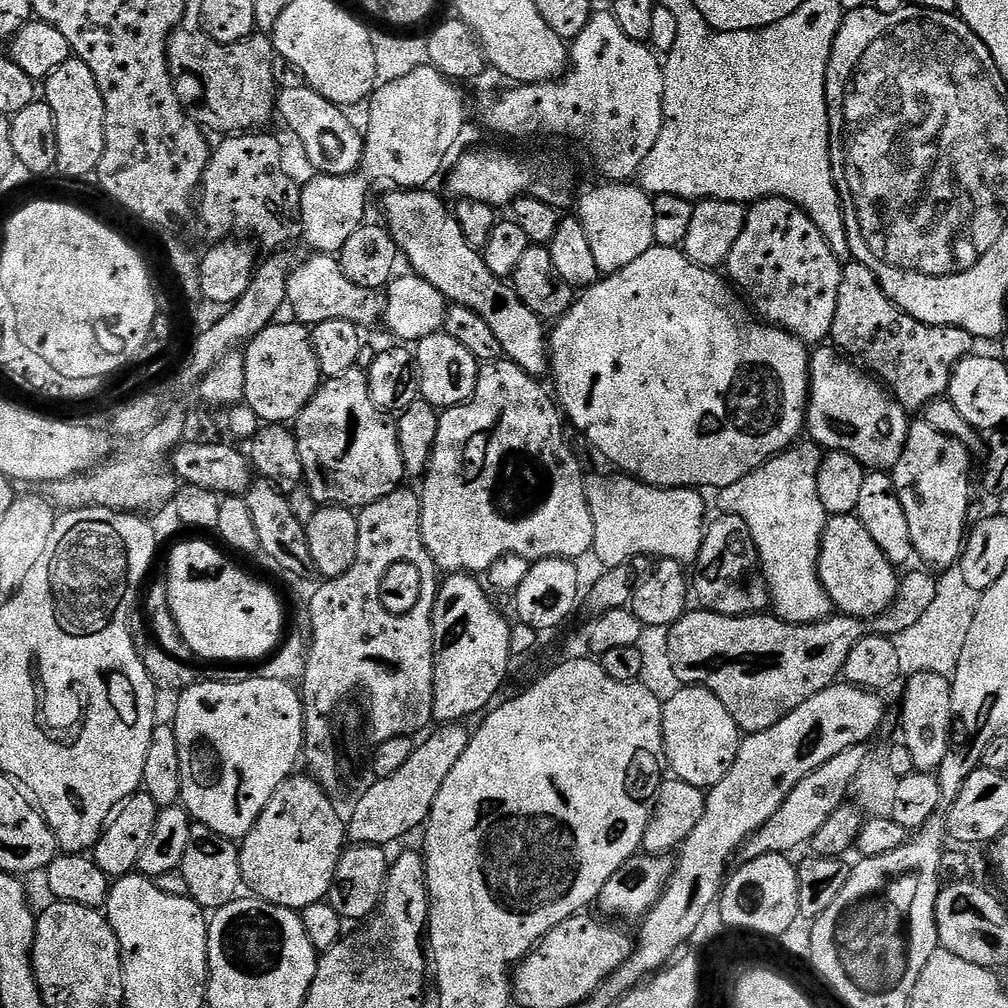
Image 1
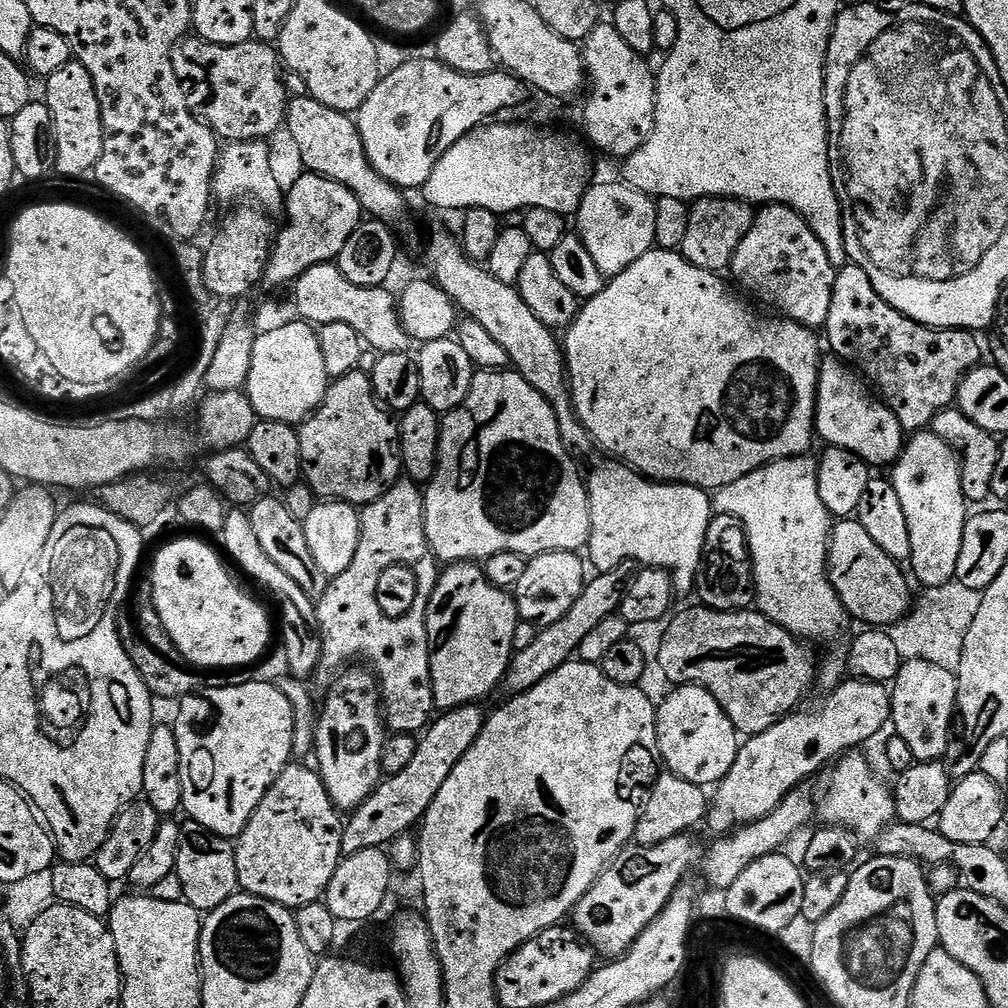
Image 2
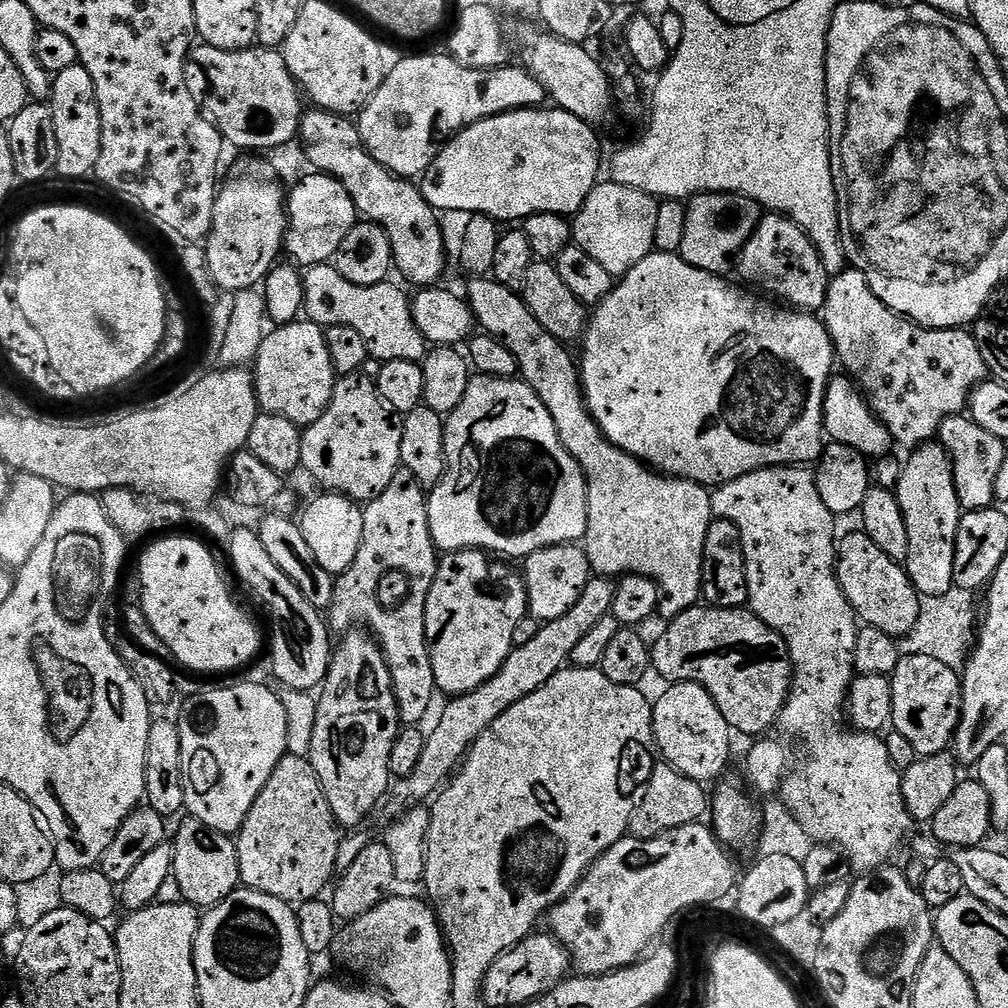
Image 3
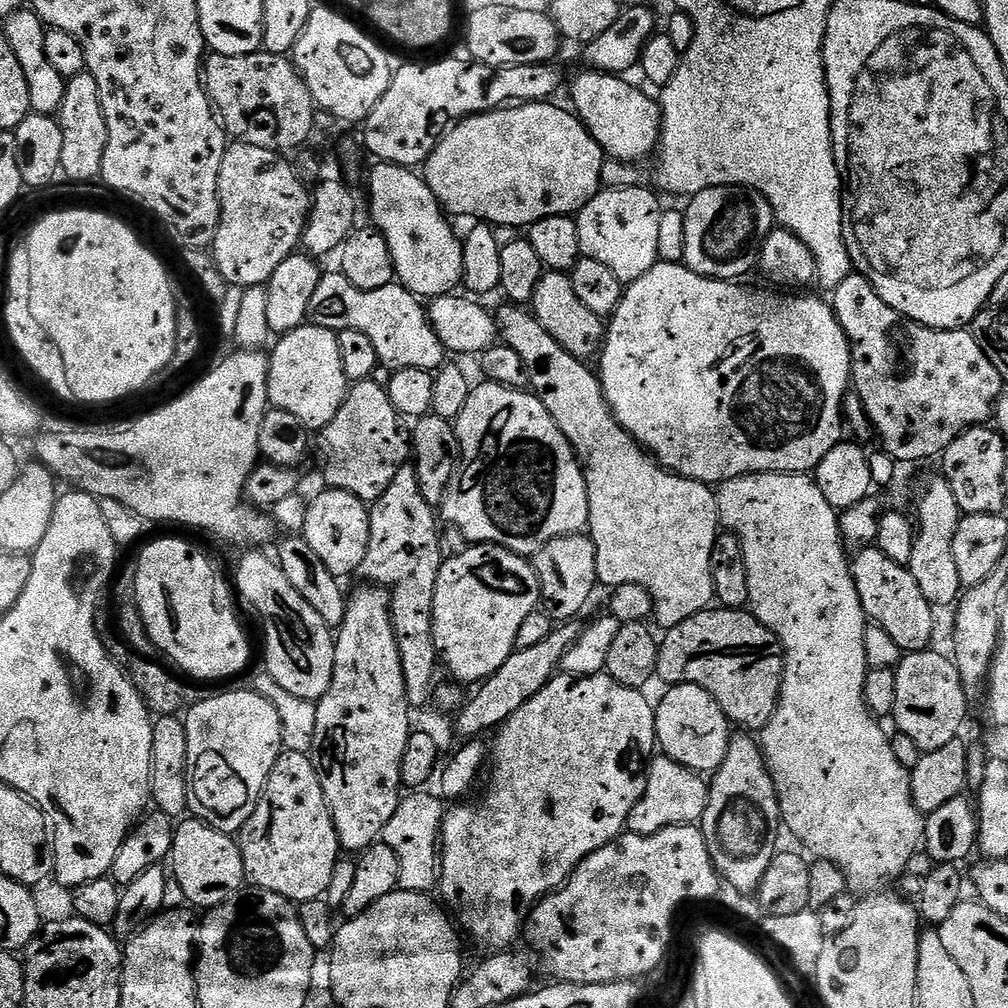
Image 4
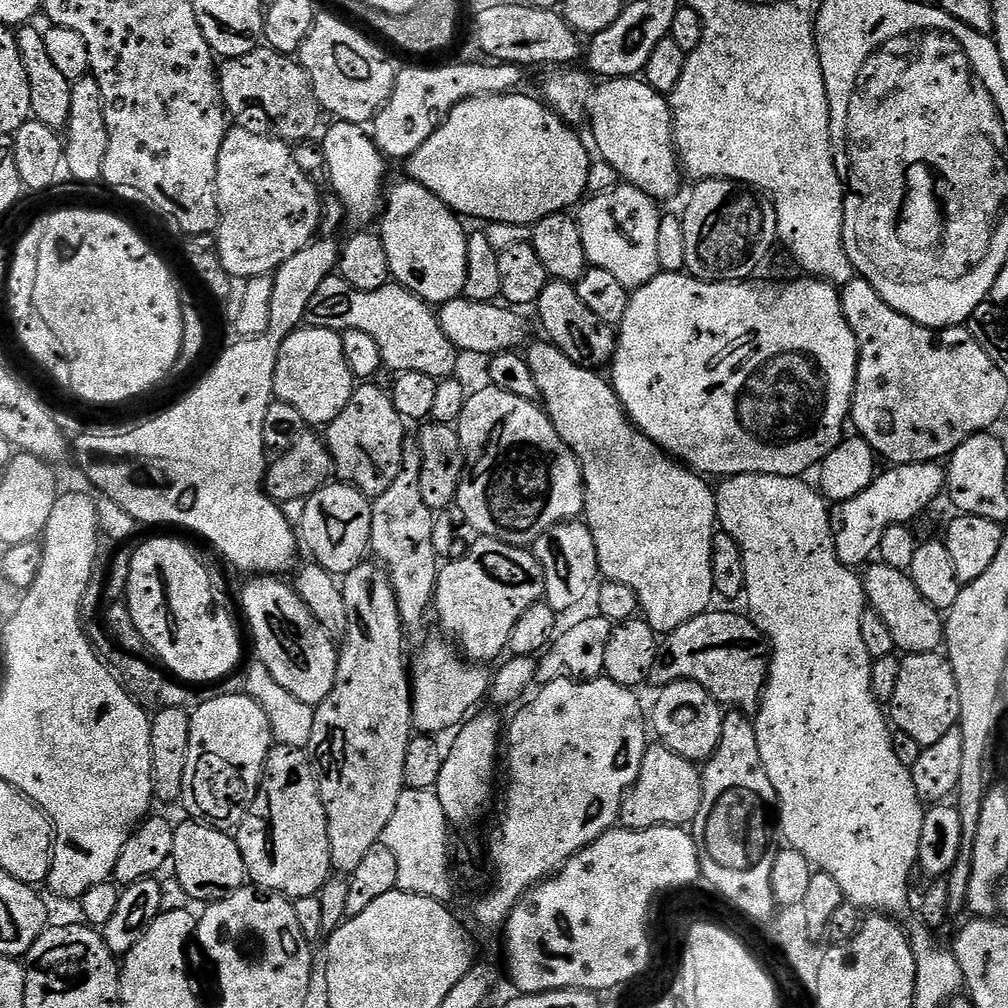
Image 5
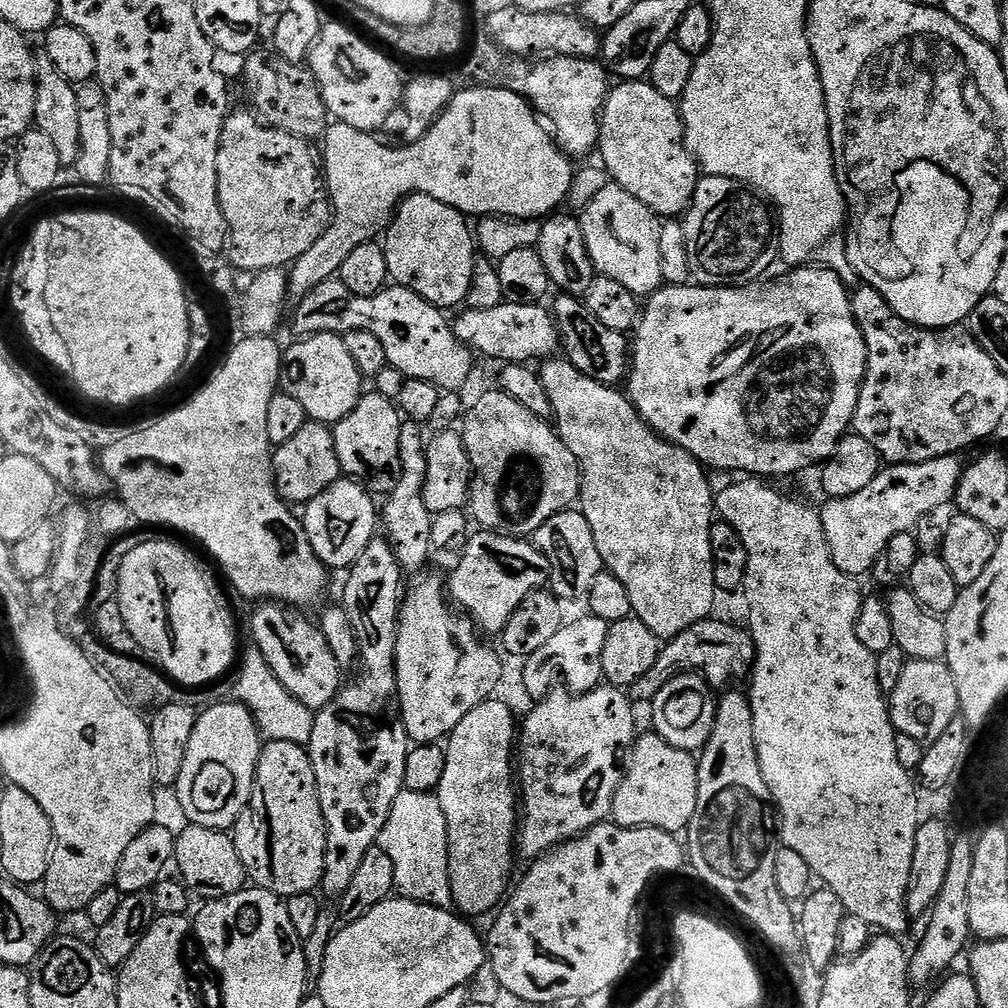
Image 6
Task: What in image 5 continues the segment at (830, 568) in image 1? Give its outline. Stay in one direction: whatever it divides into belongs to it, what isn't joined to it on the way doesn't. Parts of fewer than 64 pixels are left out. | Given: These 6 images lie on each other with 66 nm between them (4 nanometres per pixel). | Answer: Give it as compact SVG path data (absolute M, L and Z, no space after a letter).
M876 562L863 573L862 579L864 595L871 611L876 612L882 618L882 622L886 622L887 628L890 629L890 638L894 638L901 653L926 654L941 651L945 617L941 609L930 606L930 602L926 602L922 594L918 594L918 586L914 586L912 577L907 571Z

